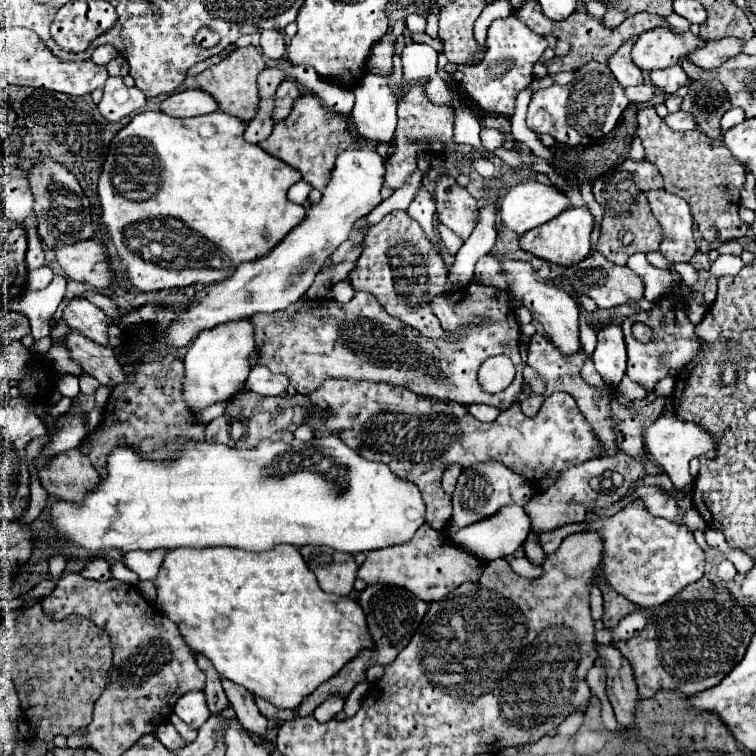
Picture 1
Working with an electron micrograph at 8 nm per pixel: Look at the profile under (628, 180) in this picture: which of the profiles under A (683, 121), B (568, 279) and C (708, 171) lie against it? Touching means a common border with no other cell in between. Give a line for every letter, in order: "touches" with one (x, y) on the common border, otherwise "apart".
A: apart
B: touches (610, 260)
C: touches (657, 169)

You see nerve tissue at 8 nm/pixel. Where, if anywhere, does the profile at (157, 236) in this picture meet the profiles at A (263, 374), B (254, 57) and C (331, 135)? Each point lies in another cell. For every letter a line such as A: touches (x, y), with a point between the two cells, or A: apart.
A: apart
B: touches (232, 116)
C: touches (280, 160)

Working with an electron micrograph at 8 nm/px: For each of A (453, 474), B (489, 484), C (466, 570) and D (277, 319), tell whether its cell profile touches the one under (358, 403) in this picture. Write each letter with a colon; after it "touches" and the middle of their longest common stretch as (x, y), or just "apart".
A: touches (442, 477)
B: touches (505, 467)
C: touches (434, 528)
D: touches (391, 385)

